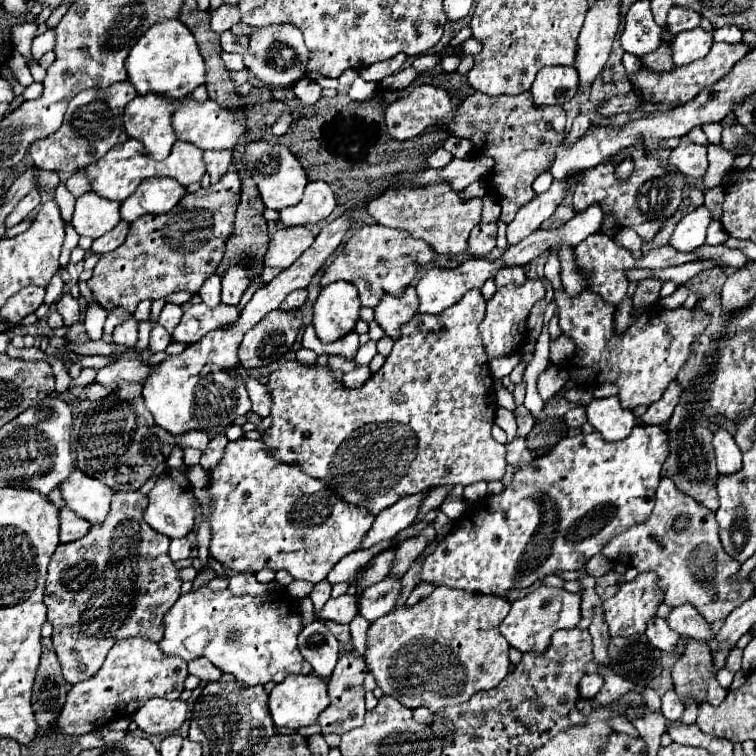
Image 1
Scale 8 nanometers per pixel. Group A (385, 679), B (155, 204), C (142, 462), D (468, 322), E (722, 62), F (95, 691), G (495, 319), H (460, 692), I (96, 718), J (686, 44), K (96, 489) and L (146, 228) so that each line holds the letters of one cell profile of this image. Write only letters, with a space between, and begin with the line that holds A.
A H
B
C
D
E
F I
G
J
K
L

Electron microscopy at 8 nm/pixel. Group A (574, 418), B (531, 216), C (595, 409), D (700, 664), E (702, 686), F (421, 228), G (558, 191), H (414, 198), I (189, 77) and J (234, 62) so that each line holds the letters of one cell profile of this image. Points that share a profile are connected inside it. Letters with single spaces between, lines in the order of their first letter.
A
B G
C
D E
F H
I
J

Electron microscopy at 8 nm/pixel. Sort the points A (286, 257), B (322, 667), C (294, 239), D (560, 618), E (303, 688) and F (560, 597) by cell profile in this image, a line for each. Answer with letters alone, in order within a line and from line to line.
A C
B
D F
E

